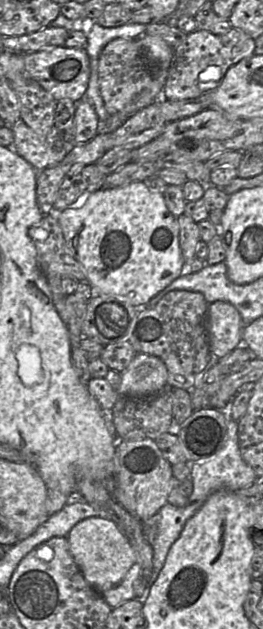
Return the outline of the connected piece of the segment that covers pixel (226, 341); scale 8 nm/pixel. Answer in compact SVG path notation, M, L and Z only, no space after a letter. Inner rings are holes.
M215 301L207 310L207 334L210 352L218 360L242 344L243 320L234 306Z

